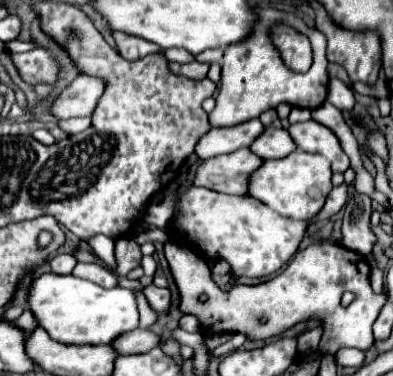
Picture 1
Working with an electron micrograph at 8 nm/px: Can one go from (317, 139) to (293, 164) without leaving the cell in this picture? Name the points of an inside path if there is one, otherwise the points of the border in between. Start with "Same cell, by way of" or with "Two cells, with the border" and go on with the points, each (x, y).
Two cells, with the border (298, 149), (302, 150), (303, 152), (319, 153), (323, 156), (326, 156), (331, 161), (332, 171), (334, 173)

